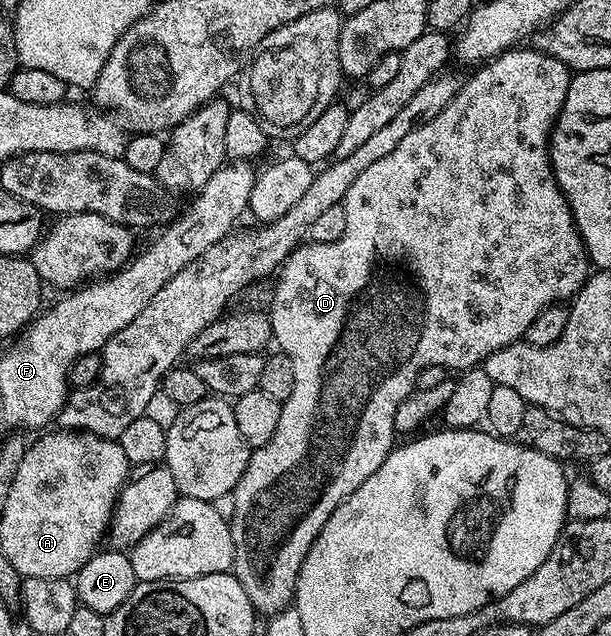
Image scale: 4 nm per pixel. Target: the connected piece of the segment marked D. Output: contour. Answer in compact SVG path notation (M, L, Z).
M525 47L507 49L498 57L494 57L493 60L486 61L480 67L474 68L470 72L474 73L469 78L467 76L464 78L461 89L455 95L455 99L451 99L451 103L447 103L447 107L443 107L443 111L439 111L439 115L435 115L435 119L431 119L431 123L418 125L416 129L411 131L411 135L406 135L400 141L399 147L395 147L395 151L391 151L391 155L371 163L371 167L367 167L367 171L363 171L363 175L359 175L359 179L355 179L355 184L351 186L351 191L347 191L343 202L347 211L347 227L344 228L343 235L339 235L339 239L335 239L335 243L309 241L298 245L276 274L277 286L273 289L273 302L267 306L267 312L269 322L273 328L273 340L276 348L280 352L285 353L287 359L291 359L291 364L293 364L295 387L291 391L291 399L281 402L279 427L275 427L275 435L271 435L271 441L263 446L262 449L254 449L250 452L247 467L243 471L239 483L232 491L233 517L231 513L228 518L231 539L235 547L231 572L234 577L239 579L239 583L243 583L243 591L247 591L247 599L251 599L254 610L258 614L267 613L266 615L274 615L283 612L294 604L297 591L297 576L303 567L303 559L307 559L307 551L311 551L311 543L315 543L319 531L323 531L323 523L327 523L327 519L331 519L331 511L335 511L335 507L339 507L341 501L346 501L366 479L371 479L371 475L375 475L375 471L379 471L379 467L383 467L383 459L387 459L387 455L395 448L395 440L393 441L393 437L395 438L393 427L395 411L399 409L399 403L403 403L403 399L407 399L407 395L413 392L417 384L419 371L423 367L431 367L432 365L442 365L446 371L453 371L453 369L464 371L480 366L485 358L492 355L495 351L499 351L508 345L518 344L524 338L527 327L534 321L535 315L539 315L541 309L546 309L549 305L568 302L576 297L577 292L585 286L585 281L591 275L589 254L585 251L585 244L581 238L580 231L577 229L577 224L573 218L572 211L569 209L567 199L562 195L560 187L557 186L557 180L553 178L553 165L549 161L549 135L553 132L553 122L557 120L559 111L563 107L563 99L567 99L567 87L569 86L571 71L563 63L559 63L559 59L555 59L551 55L540 53L540 51L532 47L523 48Z

